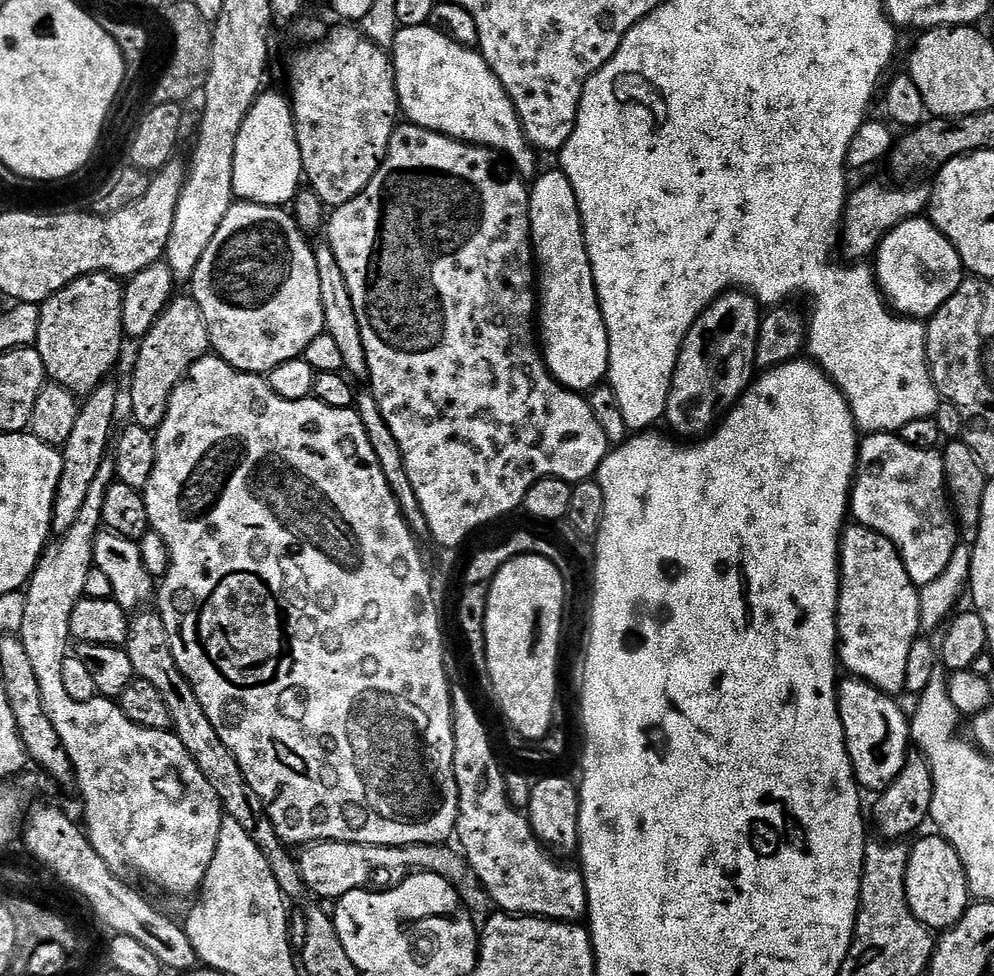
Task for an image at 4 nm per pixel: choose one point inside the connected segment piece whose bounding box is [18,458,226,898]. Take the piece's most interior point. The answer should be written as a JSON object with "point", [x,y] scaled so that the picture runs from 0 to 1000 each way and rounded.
{"point":[148,826]}

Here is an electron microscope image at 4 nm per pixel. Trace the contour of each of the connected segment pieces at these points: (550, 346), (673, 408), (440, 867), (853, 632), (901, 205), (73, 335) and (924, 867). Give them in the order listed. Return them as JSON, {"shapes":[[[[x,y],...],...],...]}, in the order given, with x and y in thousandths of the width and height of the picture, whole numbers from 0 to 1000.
{"shapes":[[[[546,176],[534,185],[531,199],[537,283],[541,288],[541,348],[555,386],[566,398],[588,404],[611,386],[614,350],[590,260],[577,193],[567,176]]],[[[737,297],[723,303],[714,315],[694,334],[688,347],[686,359],[682,363],[680,378],[676,384],[676,394],[672,401],[670,412],[670,434],[673,434],[679,446],[684,449],[704,449],[717,442],[721,432],[736,421],[736,417],[744,411],[754,393],[759,388],[761,377],[761,351],[765,337],[767,316],[752,299]]],[[[321,861],[318,865],[303,868],[300,873],[300,884],[304,900],[315,919],[341,922],[352,916],[357,910],[369,911],[370,906],[381,893],[432,893],[456,904],[463,904],[473,890],[464,874],[458,868],[446,865],[413,865],[412,867],[372,867],[371,865],[353,865]]],[[[854,536],[845,547],[845,616],[841,626],[843,676],[854,694],[869,697],[885,709],[903,711],[911,703],[911,678],[915,662],[927,651],[926,602],[911,588],[903,564],[887,547],[869,537]]],[[[869,189],[858,196],[849,211],[845,252],[853,268],[869,268],[885,253],[886,247],[895,236],[907,227],[921,225],[933,214],[936,197],[930,193],[892,193],[889,189]]],[[[108,279],[78,283],[60,299],[40,313],[38,346],[34,356],[44,372],[49,390],[55,391],[84,408],[106,392],[113,376],[121,369],[127,345],[123,334],[125,291]]],[[[945,855],[930,857],[921,866],[916,866],[913,874],[913,890],[911,891],[911,920],[915,932],[936,953],[953,953],[959,951],[970,939],[976,928],[976,915],[972,891],[968,887],[968,879],[956,867],[956,863]]]]}

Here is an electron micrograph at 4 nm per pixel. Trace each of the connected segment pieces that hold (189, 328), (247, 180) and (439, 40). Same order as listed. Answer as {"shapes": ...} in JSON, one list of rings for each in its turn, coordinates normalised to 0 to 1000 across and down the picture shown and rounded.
{"shapes":[[[[192,301],[174,302],[169,315],[155,330],[155,334],[140,349],[141,362],[137,365],[137,378],[133,381],[133,426],[139,436],[161,438],[167,428],[167,420],[175,400],[191,375],[210,364],[209,331]]],[[[263,93],[256,109],[247,117],[243,129],[239,133],[239,150],[235,150],[235,195],[234,202],[238,206],[252,209],[267,209],[268,211],[293,210],[299,197],[303,196],[307,183],[304,170],[304,158],[300,154],[298,140],[298,122],[294,119],[294,109],[289,97],[282,94]]],[[[426,25],[402,29],[392,56],[398,77],[398,105],[409,126],[455,143],[493,152],[510,162],[524,180],[535,182],[540,179],[540,153],[531,147],[515,101],[479,49],[467,49],[449,39],[449,35]]]]}

